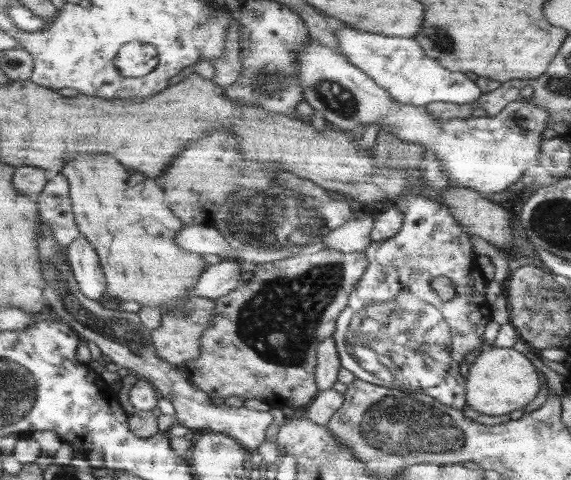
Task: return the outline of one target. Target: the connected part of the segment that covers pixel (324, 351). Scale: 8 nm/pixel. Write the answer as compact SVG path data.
M333 337L325 339L319 343L317 347L317 387L319 391L325 391L331 389L338 380L340 364L339 354L337 353L337 346L335 346L335 340Z

